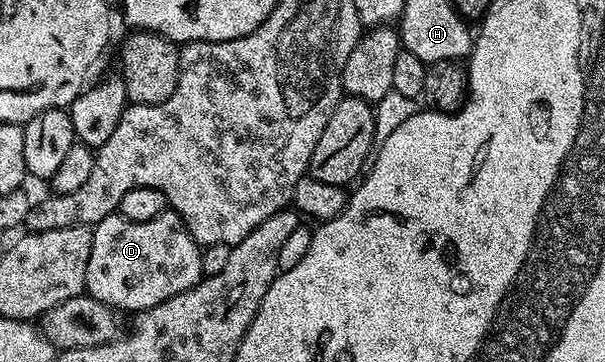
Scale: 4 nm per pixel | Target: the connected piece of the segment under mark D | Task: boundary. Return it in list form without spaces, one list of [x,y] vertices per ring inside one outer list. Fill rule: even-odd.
[[[166,211],[155,215],[155,219],[147,219],[147,223],[131,223],[131,219],[115,212],[105,217],[99,224],[92,226],[91,259],[87,259],[87,279],[85,280],[85,293],[90,297],[107,303],[111,308],[124,311],[129,315],[145,312],[155,307],[201,281],[202,246],[189,234],[185,221],[178,213]]]

